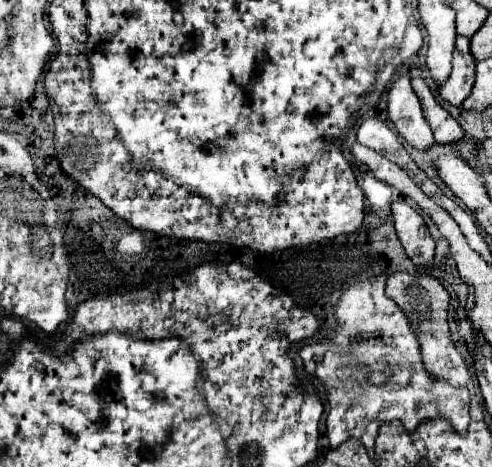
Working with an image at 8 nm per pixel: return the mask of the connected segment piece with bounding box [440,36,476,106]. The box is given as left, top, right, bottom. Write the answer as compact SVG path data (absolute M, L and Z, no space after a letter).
M458 36L452 74L440 86L442 100L450 102L452 106L462 106L462 102L470 96L470 90L474 86L474 76L476 76L474 68L476 68L476 60L470 54L470 40L464 36Z

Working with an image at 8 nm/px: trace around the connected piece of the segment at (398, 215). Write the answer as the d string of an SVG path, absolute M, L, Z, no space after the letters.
M406 202L392 204L392 216L398 238L416 266L430 268L434 262L434 240L422 220L422 216Z

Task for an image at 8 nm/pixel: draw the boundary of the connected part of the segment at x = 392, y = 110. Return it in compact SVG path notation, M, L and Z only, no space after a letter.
M398 78L388 92L388 116L398 134L418 150L428 150L434 144L432 130L424 120L418 96L410 86L410 78Z

